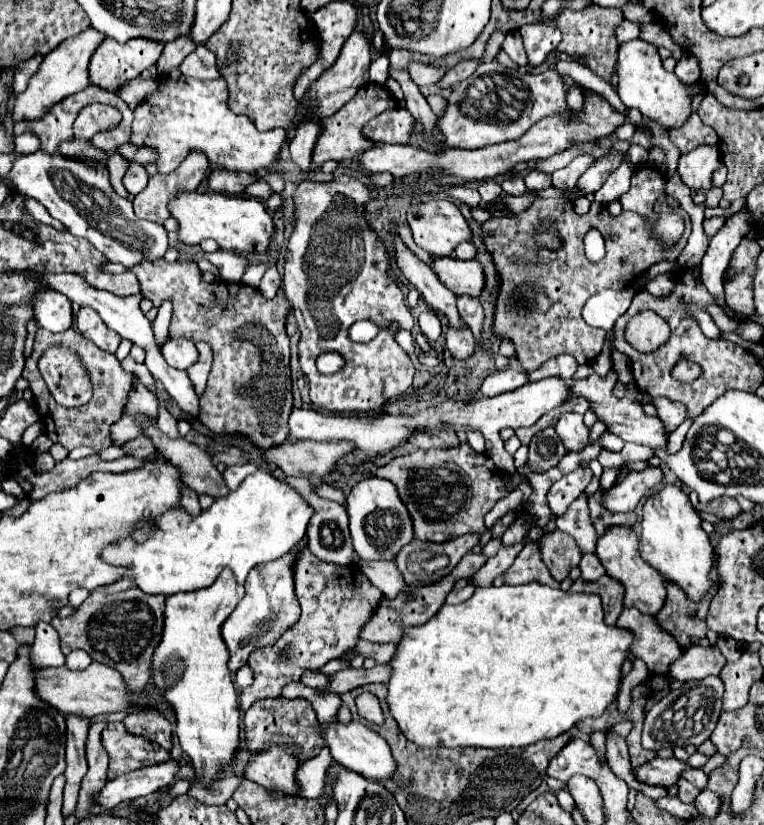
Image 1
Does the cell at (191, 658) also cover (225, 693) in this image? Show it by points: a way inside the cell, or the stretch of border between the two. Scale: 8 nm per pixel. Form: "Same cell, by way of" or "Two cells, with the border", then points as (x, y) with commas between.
Same cell, by way of (212, 675)

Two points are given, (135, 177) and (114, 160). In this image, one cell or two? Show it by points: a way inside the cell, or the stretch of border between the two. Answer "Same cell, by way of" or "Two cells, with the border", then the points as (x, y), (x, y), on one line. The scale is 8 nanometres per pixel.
Two cells, with the border (130, 162), (129, 168), (127, 169), (125, 176), (123, 177), (124, 188), (130, 194)

